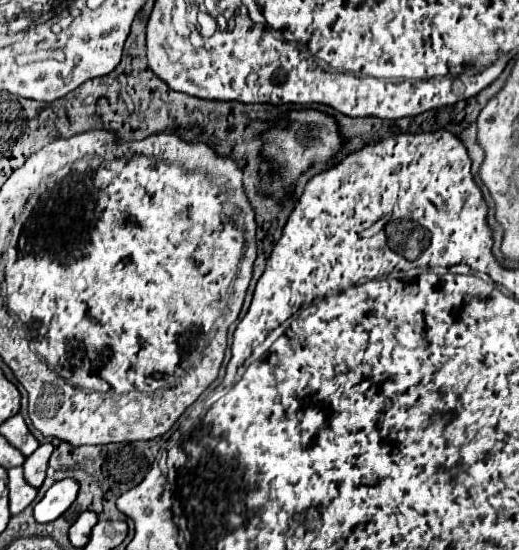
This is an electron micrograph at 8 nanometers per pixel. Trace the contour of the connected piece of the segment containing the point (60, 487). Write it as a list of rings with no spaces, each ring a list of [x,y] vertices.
[[[65,478],[61,482],[55,482],[41,502],[35,504],[35,520],[39,524],[47,524],[57,520],[69,506],[75,502],[79,492],[79,482],[73,478]]]

